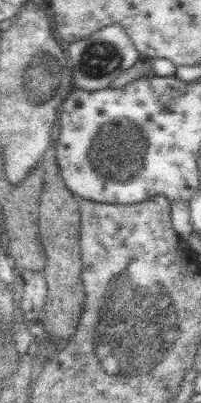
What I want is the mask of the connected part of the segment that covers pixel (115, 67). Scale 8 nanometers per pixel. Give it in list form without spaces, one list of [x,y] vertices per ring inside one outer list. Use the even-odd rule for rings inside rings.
[[[108,25],[92,33],[89,37],[69,44],[68,57],[71,69],[71,85],[74,88],[90,92],[105,87],[109,88],[113,80],[133,66],[141,56],[122,25]]]

